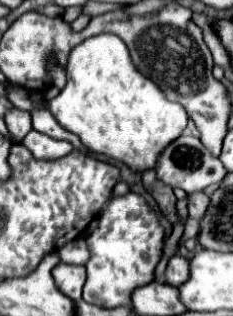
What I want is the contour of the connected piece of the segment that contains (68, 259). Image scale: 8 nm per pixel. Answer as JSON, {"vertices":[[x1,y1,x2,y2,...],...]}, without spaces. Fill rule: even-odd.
{"vertices":[[77,238,75,242,69,242,55,254,59,254,59,262,63,262,63,264,85,264,89,258,85,238]]}

